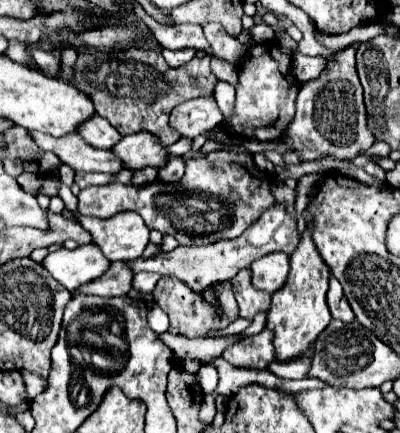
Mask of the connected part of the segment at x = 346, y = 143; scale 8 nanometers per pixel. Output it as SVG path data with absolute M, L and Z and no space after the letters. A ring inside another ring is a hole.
M354 46L334 52L334 58L326 60L326 68L320 72L318 78L300 84L302 90L298 92L296 98L296 114L290 122L286 138L282 138L290 148L294 148L300 154L300 160L306 160L308 154L310 154L308 160L318 160L324 156L336 160L352 160L354 156L358 156L360 152L368 150L374 144L366 124L362 84L356 74L354 56L356 56ZM322 108L326 108L328 112L322 112ZM304 148L306 148L306 156L302 152Z

